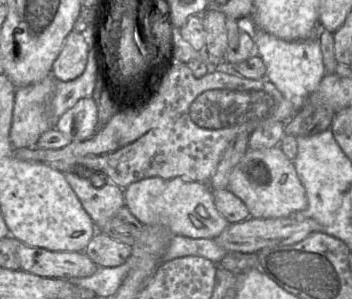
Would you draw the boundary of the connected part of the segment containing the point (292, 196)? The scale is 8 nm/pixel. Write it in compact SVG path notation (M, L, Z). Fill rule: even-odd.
M279 145L271 148L248 149L238 164L233 168L228 182L228 189L246 205L250 217L272 219L289 217L307 208L308 199L305 189L297 175L293 161L289 160Z

